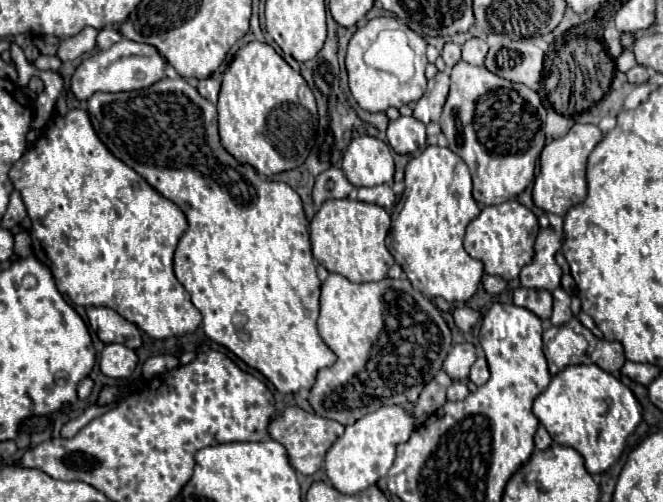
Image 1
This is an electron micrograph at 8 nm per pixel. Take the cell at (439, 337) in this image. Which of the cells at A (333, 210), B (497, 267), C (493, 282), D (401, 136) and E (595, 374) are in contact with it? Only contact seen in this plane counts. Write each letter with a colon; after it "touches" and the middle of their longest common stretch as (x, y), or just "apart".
A: touches (355, 281)
B: apart
C: apart
D: apart
E: apart

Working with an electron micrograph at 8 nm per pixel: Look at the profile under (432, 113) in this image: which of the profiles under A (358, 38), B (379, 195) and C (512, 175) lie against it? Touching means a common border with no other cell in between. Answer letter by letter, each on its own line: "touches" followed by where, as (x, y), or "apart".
A: touches (424, 91)
B: apart
C: touches (447, 97)

